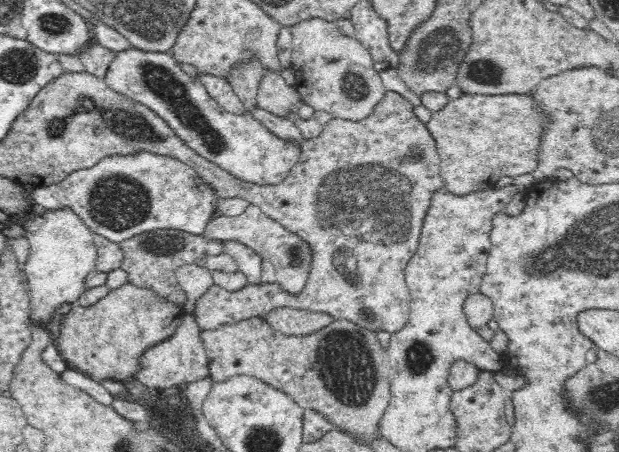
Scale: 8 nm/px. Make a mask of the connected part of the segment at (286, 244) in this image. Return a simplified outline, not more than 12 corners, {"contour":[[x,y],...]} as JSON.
{"contour":[[249,205],[215,214],[204,237],[240,241],[275,267],[284,291],[299,295],[309,244]]}

